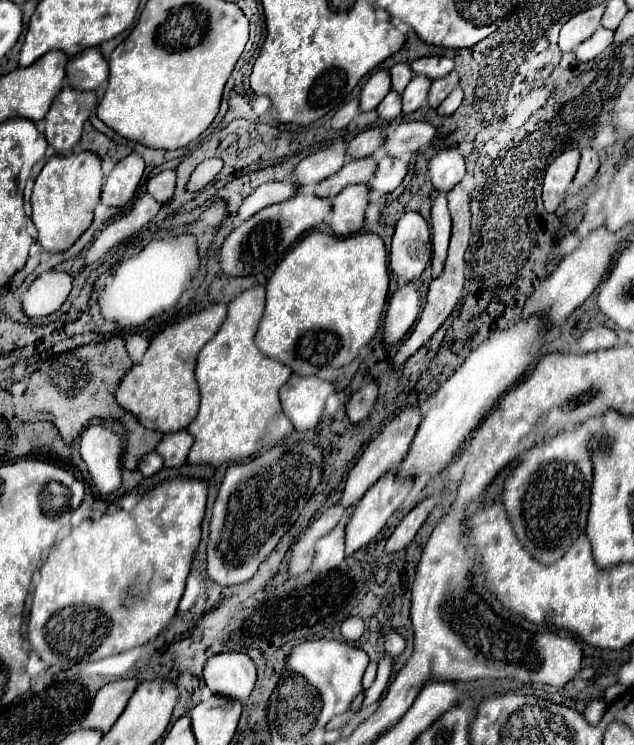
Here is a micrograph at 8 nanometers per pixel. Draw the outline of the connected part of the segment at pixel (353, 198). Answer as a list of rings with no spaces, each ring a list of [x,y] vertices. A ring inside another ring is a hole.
[[[367,185],[345,187],[339,195],[333,197],[333,217],[331,229],[335,235],[351,235],[363,227],[365,209],[369,203]]]

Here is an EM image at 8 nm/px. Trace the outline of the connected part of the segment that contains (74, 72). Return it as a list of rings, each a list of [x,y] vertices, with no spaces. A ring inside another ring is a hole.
[[[99,47],[85,49],[67,63],[67,79],[73,89],[89,91],[99,89],[109,77],[109,65],[101,55]]]

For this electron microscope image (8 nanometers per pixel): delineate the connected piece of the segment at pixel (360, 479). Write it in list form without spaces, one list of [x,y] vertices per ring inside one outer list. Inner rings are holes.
[[[413,407],[413,409],[401,411],[391,423],[387,423],[387,425],[383,427],[381,435],[367,445],[367,449],[363,451],[363,455],[359,457],[359,461],[357,461],[357,463],[353,465],[353,469],[349,471],[347,481],[345,481],[345,489],[343,489],[341,499],[339,499],[339,505],[343,505],[345,509],[357,505],[357,503],[361,501],[363,493],[367,493],[367,489],[369,489],[371,485],[375,485],[375,481],[379,481],[387,471],[399,467],[399,461],[403,461],[403,457],[407,455],[407,449],[411,447],[411,441],[413,441],[415,433],[417,433],[419,421],[421,421],[419,407]]]

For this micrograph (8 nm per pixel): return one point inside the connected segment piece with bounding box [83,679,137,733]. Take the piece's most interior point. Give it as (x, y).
(109, 703)

